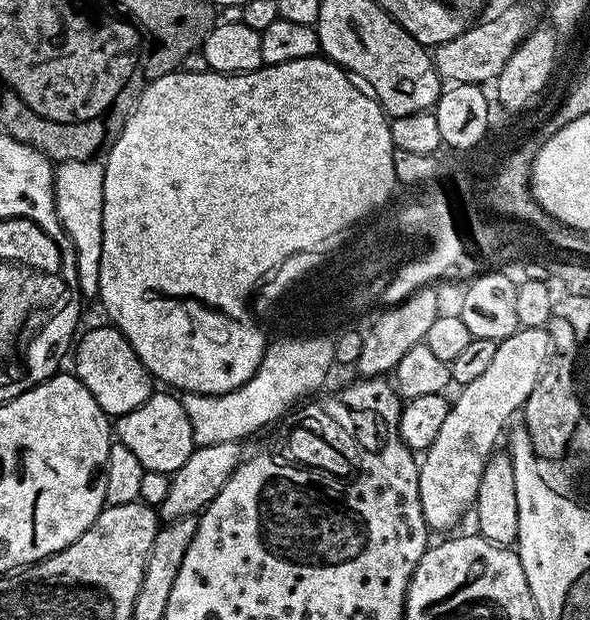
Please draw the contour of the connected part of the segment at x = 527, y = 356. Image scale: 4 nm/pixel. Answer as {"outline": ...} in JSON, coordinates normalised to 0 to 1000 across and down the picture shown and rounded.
{"outline":[[[883,527],[873,539],[859,542],[856,548],[842,553],[831,592],[815,606],[803,610],[803,616],[785,621],[778,627],[780,634],[775,635],[773,645],[769,639],[756,676],[742,694],[742,706],[736,706],[731,719],[719,724],[715,740],[710,744],[708,797],[719,840],[725,844],[727,853],[734,860],[753,858],[758,852],[769,850],[792,826],[795,831],[797,821],[807,811],[810,784],[817,777],[817,765],[824,758],[827,740],[842,727],[841,715],[846,710],[849,715],[851,698],[863,689],[861,676],[873,665],[876,669],[898,640],[898,632],[905,629],[914,606],[931,584],[934,565],[934,547],[924,527]]]}

